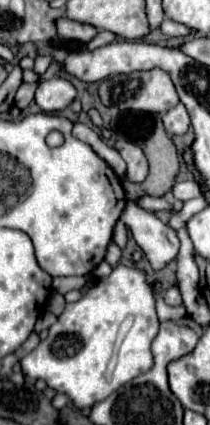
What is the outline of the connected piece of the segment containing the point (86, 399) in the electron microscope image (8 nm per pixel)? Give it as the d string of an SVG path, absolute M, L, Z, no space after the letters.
M116 265L112 273L104 279L98 279L88 293L76 301L66 303L58 321L50 327L50 333L40 345L22 357L20 367L26 377L44 379L48 387L56 389L58 393L66 393L70 401L78 409L88 409L94 403L106 399L114 389L128 383L130 379L146 373L152 367L152 351L150 343L158 333L158 317L154 307L152 287L146 283L146 275L138 269Z

